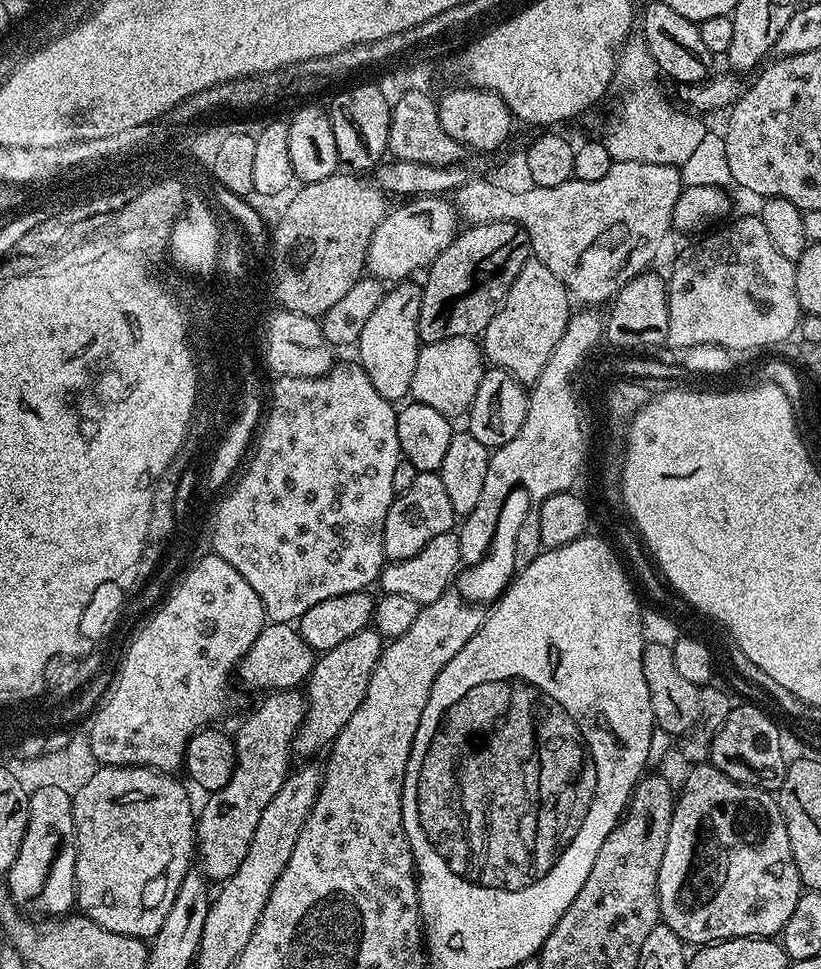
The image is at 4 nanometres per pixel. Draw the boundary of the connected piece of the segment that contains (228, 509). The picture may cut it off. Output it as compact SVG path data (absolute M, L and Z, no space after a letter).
M358 362L352 364L333 363L332 369L324 376L310 378L294 378L293 376L277 376L271 381L272 397L268 400L268 410L262 418L268 421L268 426L262 435L260 449L253 461L248 476L241 481L239 488L225 501L220 509L220 520L217 521L217 532L210 539L210 544L216 548L215 555L221 556L250 586L254 586L254 594L264 607L265 617L273 624L292 624L299 621L310 606L318 606L318 602L326 602L326 598L334 598L347 592L362 592L371 589L379 581L380 571L384 569L384 527L386 514L397 495L394 490L394 466L402 458L398 442L398 426L396 425L397 409L393 401L382 398L378 390L374 390L374 382L366 374L366 370Z

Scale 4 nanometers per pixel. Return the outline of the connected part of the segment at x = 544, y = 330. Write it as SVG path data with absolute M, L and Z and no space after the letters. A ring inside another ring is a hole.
M528 259L508 288L503 304L497 308L494 318L482 333L485 361L493 368L506 370L525 386L535 384L550 354L554 354L558 338L562 338L566 330L570 315L568 303L570 297L562 282L558 282L558 278L546 270L541 260Z

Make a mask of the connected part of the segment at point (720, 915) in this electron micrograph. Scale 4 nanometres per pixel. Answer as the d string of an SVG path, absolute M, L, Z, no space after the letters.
M710 762L697 764L691 771L692 773L684 780L684 789L681 792L679 789L678 799L672 809L670 834L666 838L666 850L662 854L662 866L658 870L658 898L660 899L662 923L670 930L674 930L677 938L688 946L715 944L718 940L733 940L743 936L772 938L783 933L786 922L790 922L790 914L794 914L794 906L798 906L802 885L790 850L790 834L786 830L786 822L782 818L779 799L771 791L731 780L726 774L722 774L722 770L715 768Z

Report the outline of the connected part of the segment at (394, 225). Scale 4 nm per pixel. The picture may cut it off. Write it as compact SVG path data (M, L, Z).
M443 195L417 196L401 204L404 205L393 207L378 222L364 259L367 275L381 282L404 282L414 272L423 273L458 234L458 213L451 199Z

